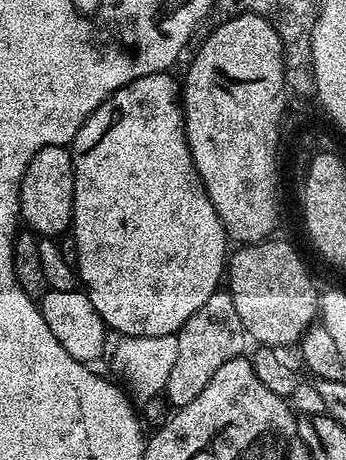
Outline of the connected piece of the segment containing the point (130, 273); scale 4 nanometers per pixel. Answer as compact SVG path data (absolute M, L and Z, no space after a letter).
M169 71L157 72L156 74L148 74L144 78L136 78L136 82L128 82L128 86L124 86L120 90L116 90L109 98L105 100L101 106L91 114L84 122L84 126L80 126L80 130L75 134L72 143L69 145L70 157L74 163L74 219L72 221L72 233L74 232L74 248L78 251L78 260L76 256L76 276L80 281L81 287L84 289L88 298L91 299L96 311L100 314L100 318L106 324L107 329L111 333L118 332L119 337L123 336L173 336L184 326L184 322L188 322L188 318L192 318L192 314L196 314L196 310L200 310L200 306L204 306L204 302L208 302L208 298L212 294L219 291L221 282L224 280L224 273L228 268L228 251L226 252L226 244L228 245L228 237L226 235L226 227L220 222L220 218L216 214L216 210L212 206L212 202L206 193L204 182L200 178L200 174L194 165L194 159L190 153L190 147L186 141L186 113L182 110L182 94L180 91L179 81L170 77Z

